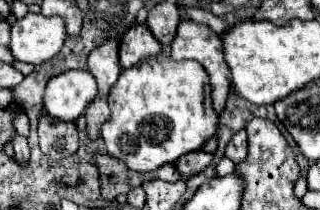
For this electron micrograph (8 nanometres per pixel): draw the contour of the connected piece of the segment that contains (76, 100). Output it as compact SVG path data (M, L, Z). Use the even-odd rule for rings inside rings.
M65 71L49 79L43 95L43 111L51 119L77 121L97 95L97 83L87 71Z

